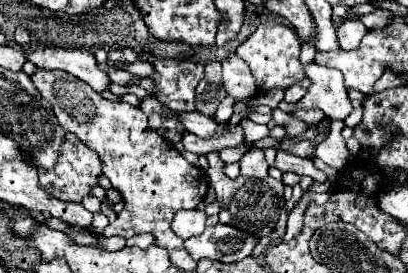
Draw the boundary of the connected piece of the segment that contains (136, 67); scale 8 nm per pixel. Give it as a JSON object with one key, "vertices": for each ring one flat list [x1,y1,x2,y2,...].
{"vertices":[[137,59,135,63,127,65,127,71,129,71,129,73,133,73,133,75,141,75,141,77,151,77,151,75,155,73,155,67,153,67,151,63,147,63,147,61,141,61,141,59]]}

